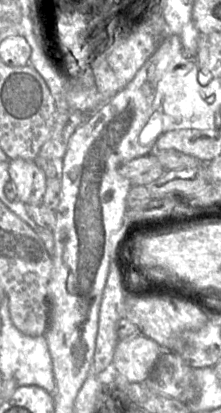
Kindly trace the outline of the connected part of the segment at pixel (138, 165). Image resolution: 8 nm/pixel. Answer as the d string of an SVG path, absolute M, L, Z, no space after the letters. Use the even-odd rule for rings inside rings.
M148 154L132 159L119 167L119 174L128 179L132 186L148 185L165 173L157 156Z

